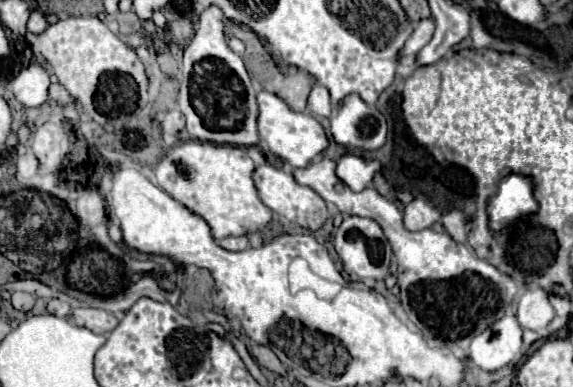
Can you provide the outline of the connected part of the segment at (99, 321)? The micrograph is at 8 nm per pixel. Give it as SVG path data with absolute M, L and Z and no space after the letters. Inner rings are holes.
M80 307L80 309L72 309L72 317L76 325L86 325L86 329L94 333L110 333L118 325L118 319L104 309Z

